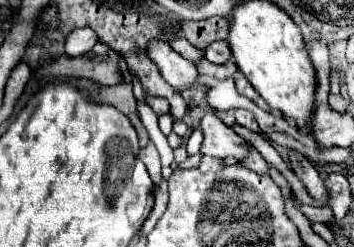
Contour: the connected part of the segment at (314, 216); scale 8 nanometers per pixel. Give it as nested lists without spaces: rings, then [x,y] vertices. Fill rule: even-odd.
[[[293,193],[291,198],[294,200],[296,206],[300,211],[313,223],[331,223],[334,222],[334,215],[329,207],[313,207],[300,204]]]

